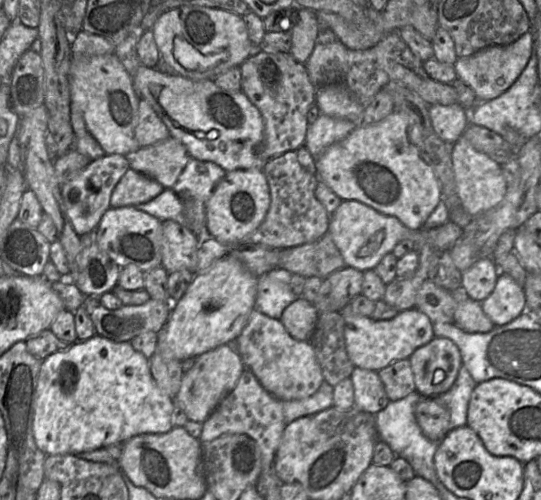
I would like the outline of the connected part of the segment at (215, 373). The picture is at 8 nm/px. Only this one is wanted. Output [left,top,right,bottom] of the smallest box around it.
[175,345,245,423]

